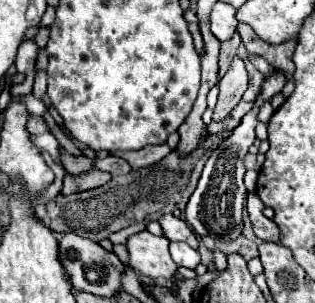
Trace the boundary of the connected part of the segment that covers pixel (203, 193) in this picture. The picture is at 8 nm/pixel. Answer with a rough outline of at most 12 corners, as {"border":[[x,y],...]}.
{"border":[[272,71],[240,125],[208,157],[186,207],[192,229],[216,241],[242,233],[242,159],[258,111],[286,85]]}

